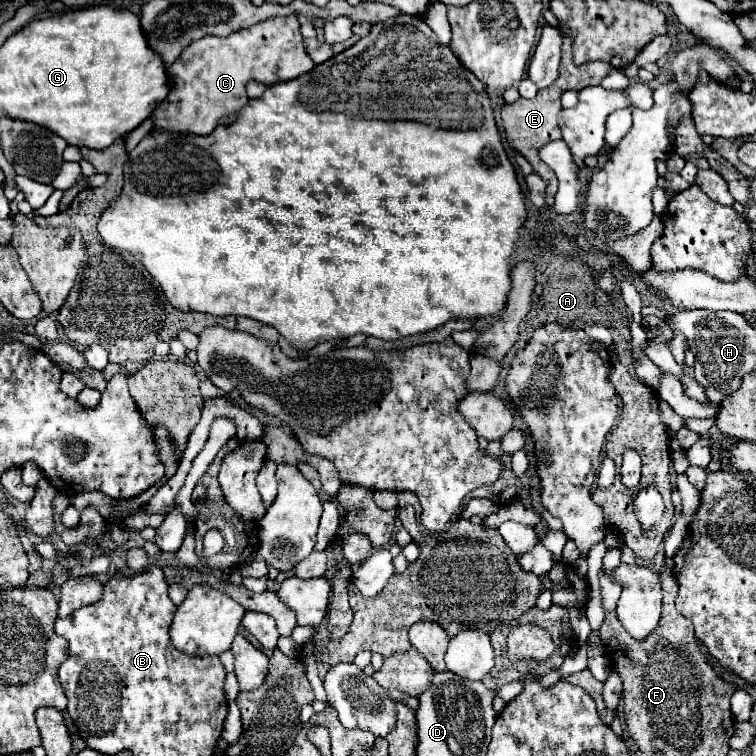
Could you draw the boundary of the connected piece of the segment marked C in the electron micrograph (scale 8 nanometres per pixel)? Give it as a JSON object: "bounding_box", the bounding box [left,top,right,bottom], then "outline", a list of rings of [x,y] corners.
{"bounding_box":[151,13,315,135],"outline":[[[291,13],[287,17],[269,17],[265,21],[255,23],[249,29],[235,31],[223,39],[211,37],[211,35],[207,35],[205,39],[197,39],[179,55],[179,59],[169,69],[169,95],[151,113],[151,119],[153,119],[151,133],[155,133],[155,131],[175,133],[177,131],[177,133],[209,135],[215,131],[217,121],[233,119],[241,111],[241,107],[247,105],[247,101],[249,101],[247,83],[249,81],[259,81],[265,85],[275,85],[279,81],[291,81],[307,71],[311,71],[313,65],[315,65],[313,59],[307,55],[307,51],[303,47],[297,13]]]}

